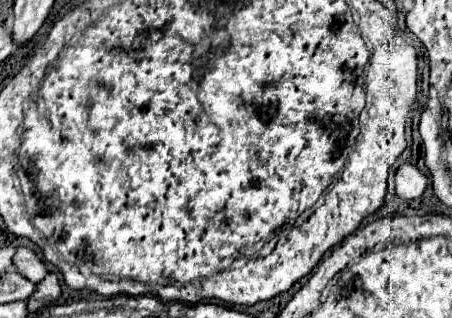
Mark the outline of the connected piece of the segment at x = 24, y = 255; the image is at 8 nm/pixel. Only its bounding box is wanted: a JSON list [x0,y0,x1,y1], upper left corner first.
[13,248,47,284]

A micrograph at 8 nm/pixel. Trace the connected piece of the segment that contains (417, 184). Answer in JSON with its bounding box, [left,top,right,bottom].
[395,162,427,200]

